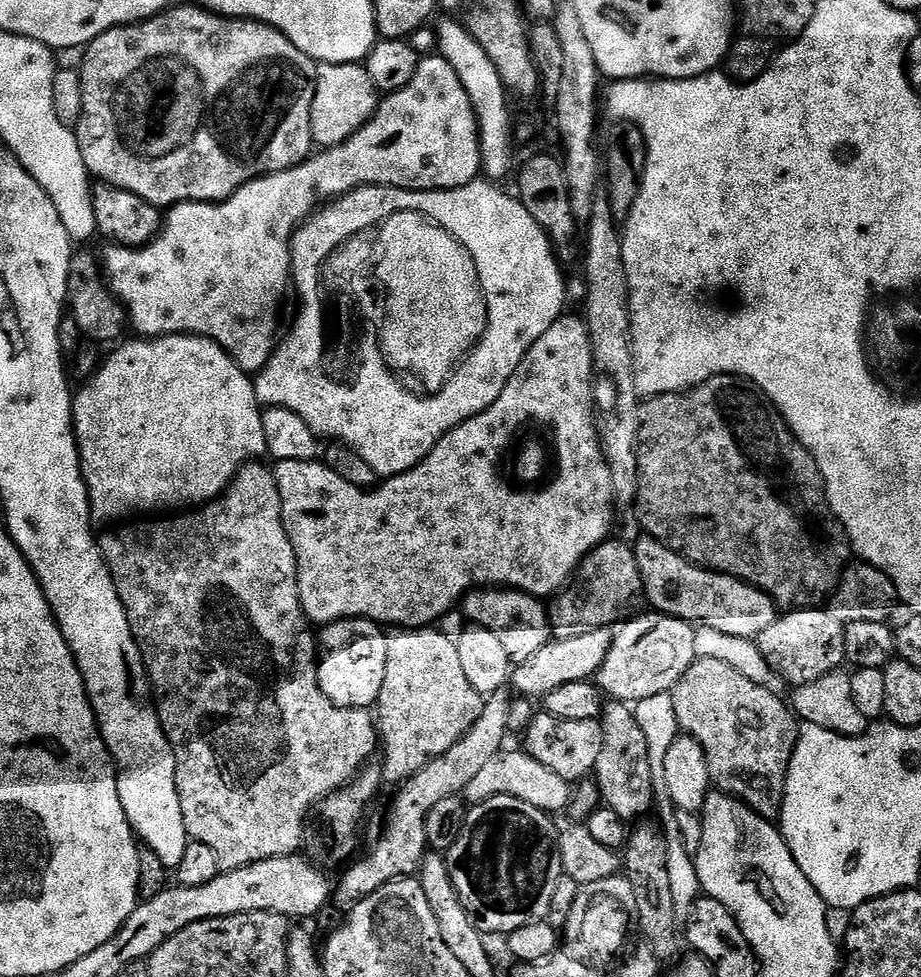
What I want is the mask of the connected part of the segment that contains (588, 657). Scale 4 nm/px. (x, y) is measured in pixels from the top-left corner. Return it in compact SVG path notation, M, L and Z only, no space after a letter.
M603 628L590 630L590 634L578 634L578 638L549 640L546 646L542 646L542 650L530 654L530 658L519 661L511 669L511 690L516 691L517 697L540 702L554 690L562 690L562 686L570 686L570 682L591 681L596 671L606 662L606 654L610 654L613 635L612 628Z

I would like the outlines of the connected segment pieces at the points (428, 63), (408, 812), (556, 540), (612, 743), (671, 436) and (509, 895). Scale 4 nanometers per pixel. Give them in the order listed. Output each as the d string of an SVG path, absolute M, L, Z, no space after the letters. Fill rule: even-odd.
M428 54L421 59L418 70L414 70L414 78L410 78L407 86L397 92L387 93L377 103L376 112L372 118L367 120L354 135L346 138L346 142L333 148L317 151L293 168L287 168L281 172L269 172L266 176L260 176L257 180L244 184L230 198L218 200L214 204L173 204L171 208L167 209L166 215L163 217L160 231L148 244L144 244L140 248L109 247L110 250L105 254L104 260L102 256L102 276L112 295L120 301L120 306L126 313L127 323L130 325L131 331L132 328L136 331L133 333L137 337L204 336L208 340L213 340L243 372L258 374L268 365L268 359L271 358L274 345L277 343L276 319L280 316L280 303L284 300L284 291L290 288L292 280L292 236L313 212L317 211L325 202L353 192L355 188L375 186L378 188L405 188L407 192L441 192L442 190L466 186L471 180L477 179L481 172L476 118L472 115L472 106L468 103L468 96L464 93L463 86L458 82L450 62L446 62L438 54Z
M507 691L494 693L484 700L484 708L478 714L474 726L446 754L434 758L422 770L418 770L409 780L399 785L400 793L392 800L392 809L388 812L388 821L384 824L384 833L380 841L372 848L372 853L365 860L357 859L351 866L343 869L344 877L335 885L334 900L345 906L357 904L362 898L374 894L374 890L382 890L395 880L412 878L420 871L421 861L426 855L426 814L434 810L435 804L442 798L459 796L470 786L476 777L505 747L504 739L510 736L508 730L508 706L510 696Z
M565 314L558 317L554 326L526 350L526 358L518 362L518 370L510 374L510 382L502 390L500 397L488 408L484 408L474 418L463 420L454 430L450 430L430 450L430 454L417 468L409 472L403 472L397 476L387 477L383 482L369 487L367 490L358 487L357 484L346 482L334 470L330 470L322 462L307 460L306 462L294 462L293 460L281 460L275 465L276 481L278 482L278 494L282 506L282 522L286 534L290 538L290 546L294 546L296 555L296 577L298 578L298 590L300 591L300 605L307 619L313 625L327 626L335 624L338 620L372 620L375 624L389 626L396 624L397 629L411 630L432 626L439 621L441 616L453 611L463 601L464 593L477 588L514 588L518 592L525 592L528 596L537 598L552 598L557 595L571 581L576 574L576 569L595 548L609 539L612 528L612 508L614 509L614 493L612 491L612 479L610 468L600 449L600 439L596 434L596 417L594 415L594 393L592 382L594 369L592 366L592 343L588 333L587 323L579 315ZM533 420L536 424L545 424L552 431L552 444L556 447L554 452L554 472L556 477L549 479L543 486L533 487L531 490L515 492L504 481L500 473L500 459L504 451L512 444L516 431L523 424Z
M605 703L599 721L602 750L598 750L594 783L600 788L603 807L614 810L614 814L618 814L618 818L625 822L639 821L647 817L644 815L648 811L653 811L654 801L658 796L651 774L650 758L647 757L645 735L633 716L633 709L626 704Z
M715 376L698 386L684 392L667 392L661 396L645 399L639 405L638 434L636 435L636 457L638 458L638 482L636 483L636 520L645 537L666 546L683 560L689 560L708 572L720 572L723 576L733 576L751 588L759 588L776 604L780 610L799 610L801 608L819 608L836 591L840 575L848 567L854 553L844 527L840 525L828 505L824 495L824 481L820 479L818 462L801 446L788 428L783 416L772 406L771 400L755 384L739 376Z
M495 796L469 807L462 834L458 834L458 842L454 842L446 859L454 890L481 934L507 934L518 930L518 926L530 926L530 922L547 920L554 889L562 875L560 850L556 847L558 828L552 825L552 820L549 813L509 796Z

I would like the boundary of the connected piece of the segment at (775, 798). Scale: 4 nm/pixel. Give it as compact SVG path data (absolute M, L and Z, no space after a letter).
M704 656L697 658L690 670L682 674L680 681L672 687L671 696L679 731L683 735L693 736L706 754L709 781L719 791L734 797L735 800L741 800L762 819L775 821L784 808L788 767L798 735L798 720L791 707L785 701L783 704L779 700L781 697L769 688L758 686L758 682L750 682L750 678L738 674L734 666Z

